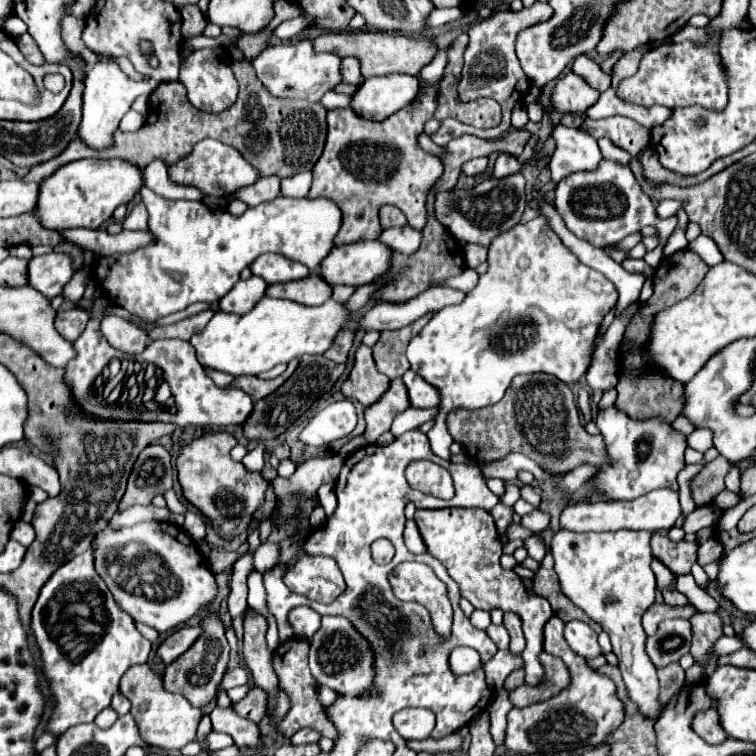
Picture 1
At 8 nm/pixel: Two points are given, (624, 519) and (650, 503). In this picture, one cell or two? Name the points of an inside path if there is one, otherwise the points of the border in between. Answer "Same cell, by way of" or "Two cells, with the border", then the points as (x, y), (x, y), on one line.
Same cell, by way of (637, 513)

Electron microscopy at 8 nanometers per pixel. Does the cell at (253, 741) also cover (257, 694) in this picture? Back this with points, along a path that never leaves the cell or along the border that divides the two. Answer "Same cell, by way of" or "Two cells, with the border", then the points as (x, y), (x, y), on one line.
Two cells, with the border (232, 705), (233, 710), (238, 715), (241, 715), (242, 717), (245, 717), (246, 719), (249, 719), (250, 721), (253, 721), (254, 723), (258, 724)

